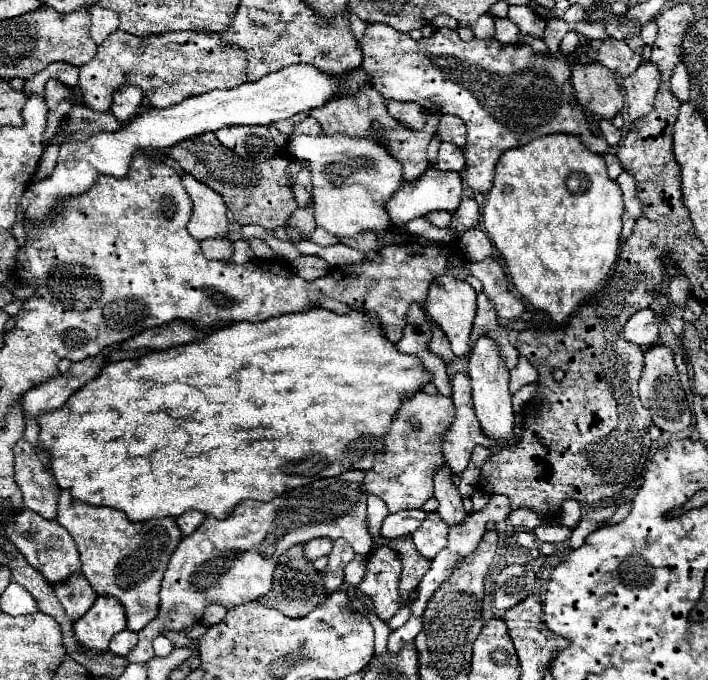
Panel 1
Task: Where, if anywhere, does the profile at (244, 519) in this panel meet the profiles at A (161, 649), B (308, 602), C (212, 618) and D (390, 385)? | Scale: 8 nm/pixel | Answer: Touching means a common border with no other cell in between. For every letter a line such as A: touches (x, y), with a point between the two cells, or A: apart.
A: touches (152, 643)
B: touches (276, 567)
C: touches (211, 604)
D: touches (282, 493)

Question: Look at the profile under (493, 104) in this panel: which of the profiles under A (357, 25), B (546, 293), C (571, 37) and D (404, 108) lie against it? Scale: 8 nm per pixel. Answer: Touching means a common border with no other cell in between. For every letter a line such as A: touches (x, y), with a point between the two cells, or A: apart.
A: touches (364, 32)
B: touches (537, 138)
C: touches (570, 52)
D: touches (411, 101)

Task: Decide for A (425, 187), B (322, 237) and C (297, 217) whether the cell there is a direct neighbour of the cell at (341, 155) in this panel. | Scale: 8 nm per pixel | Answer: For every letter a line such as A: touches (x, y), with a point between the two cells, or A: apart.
A: touches (387, 204)
B: touches (327, 231)
C: touches (313, 216)

